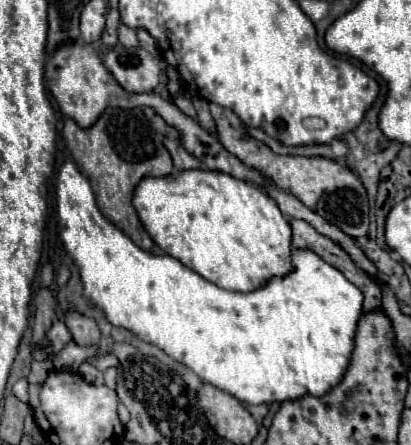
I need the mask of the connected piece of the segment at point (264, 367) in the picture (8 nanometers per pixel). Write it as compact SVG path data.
M67 161L57 175L57 215L63 245L79 269L83 295L91 305L103 311L111 325L123 327L141 341L163 349L171 359L189 367L205 383L211 383L243 403L261 405L299 399L307 393L321 397L341 381L353 351L355 327L363 311L363 293L347 281L341 271L325 263L313 251L293 249L291 271L283 277L267 279L253 291L225 291L185 267L181 261L165 253L151 253L137 247L127 235L115 229L99 213L89 181L71 161Z

